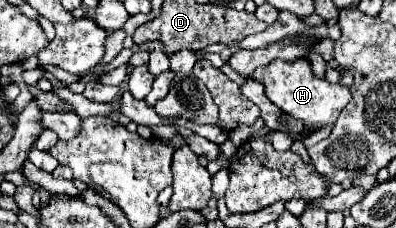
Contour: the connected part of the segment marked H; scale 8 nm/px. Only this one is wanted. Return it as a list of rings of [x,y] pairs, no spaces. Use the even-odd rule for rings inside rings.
[[[304,58],[292,60],[292,62],[282,62],[274,60],[268,66],[258,68],[252,74],[254,80],[262,82],[266,88],[266,96],[270,102],[274,102],[282,112],[290,114],[296,120],[302,120],[306,132],[316,132],[328,124],[334,124],[338,114],[346,108],[350,102],[350,90],[340,86],[340,84],[330,84],[328,80],[320,80],[312,74],[310,62]]]

